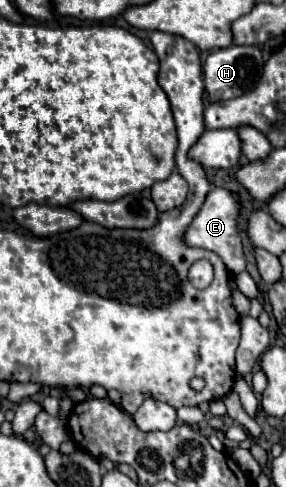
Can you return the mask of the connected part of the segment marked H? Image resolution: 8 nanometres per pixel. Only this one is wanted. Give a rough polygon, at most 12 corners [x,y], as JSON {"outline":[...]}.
{"outline":[[226,47],[204,63],[210,101],[256,89],[264,71],[258,47]]}

